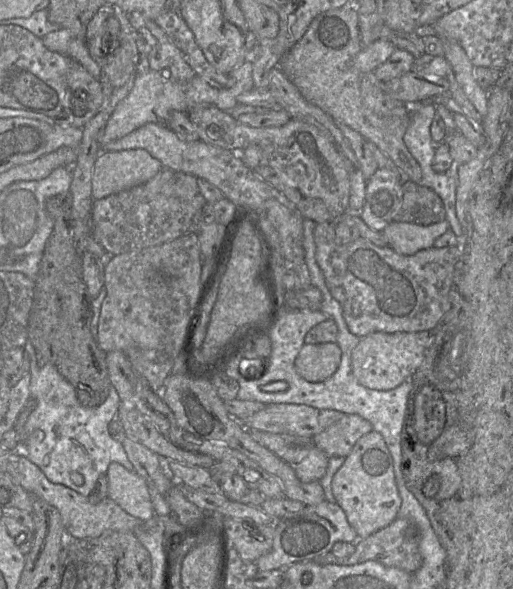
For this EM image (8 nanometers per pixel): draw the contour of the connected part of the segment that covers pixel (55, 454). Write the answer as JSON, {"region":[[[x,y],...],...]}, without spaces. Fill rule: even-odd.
{"region":[[[28,339],[25,350],[30,361],[30,398],[35,402],[35,407],[25,423],[24,441],[21,444],[21,450],[28,460],[35,464],[50,482],[61,484],[85,497],[91,494],[99,477],[107,473],[111,463],[119,463],[128,471],[134,471],[122,442],[114,440],[108,433],[108,425],[114,417],[118,417],[117,413],[120,405],[119,395],[113,385],[103,404],[95,409],[85,408],[79,403],[72,385],[53,365],[38,365],[35,351]],[[74,473],[79,473],[83,476],[84,482],[82,485],[76,485],[72,481]]]}

